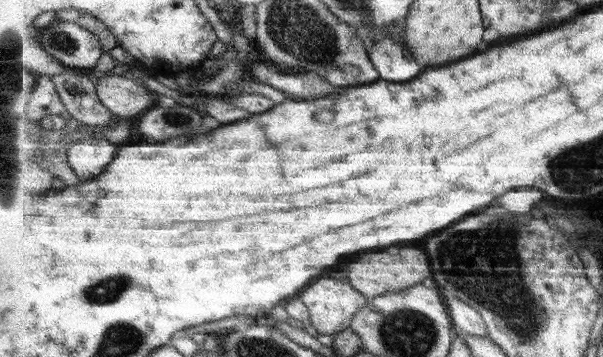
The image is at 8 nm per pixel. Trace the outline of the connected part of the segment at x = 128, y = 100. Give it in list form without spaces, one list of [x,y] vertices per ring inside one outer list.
[[[120,71],[99,76],[96,89],[102,103],[118,117],[140,116],[156,104],[153,91]]]

